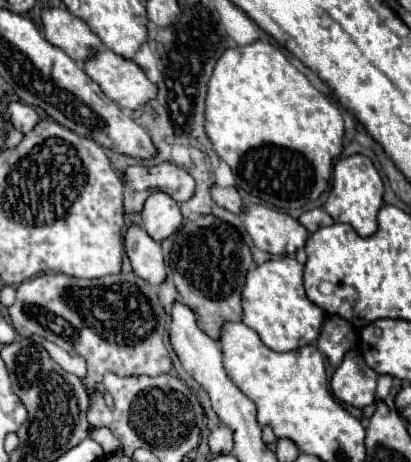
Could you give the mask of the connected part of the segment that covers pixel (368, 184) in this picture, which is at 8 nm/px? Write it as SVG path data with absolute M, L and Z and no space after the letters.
M365 155L341 157L333 167L333 187L325 201L325 211L333 221L349 223L361 237L371 237L377 231L377 213L383 205L383 181Z

